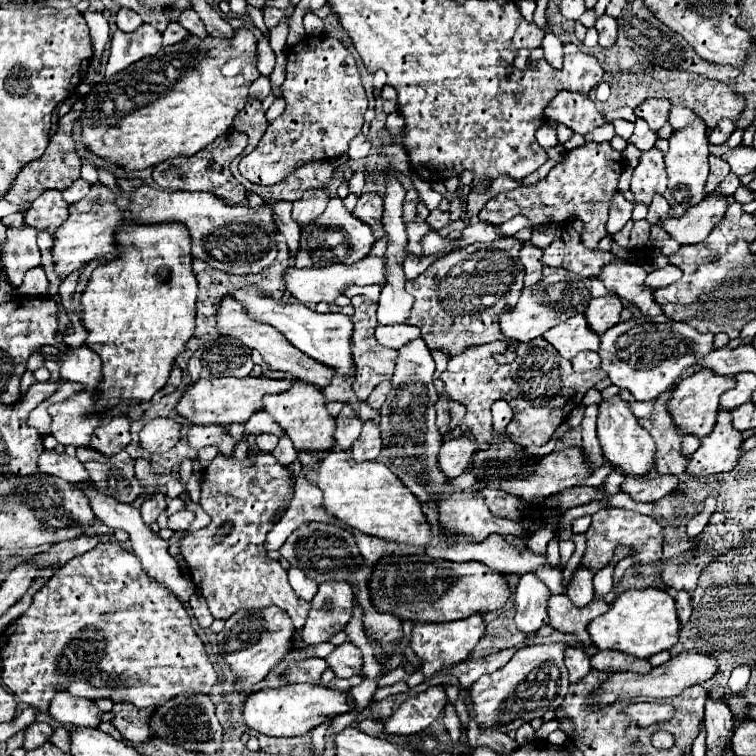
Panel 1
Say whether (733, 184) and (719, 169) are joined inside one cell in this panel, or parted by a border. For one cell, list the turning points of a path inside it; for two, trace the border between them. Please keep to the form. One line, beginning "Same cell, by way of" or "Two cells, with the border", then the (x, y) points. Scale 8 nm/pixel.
Two cells, with the border (715, 191), (720, 186), (720, 183), (722, 183), (722, 181), (727, 177), (727, 174), (729, 174), (730, 171)

